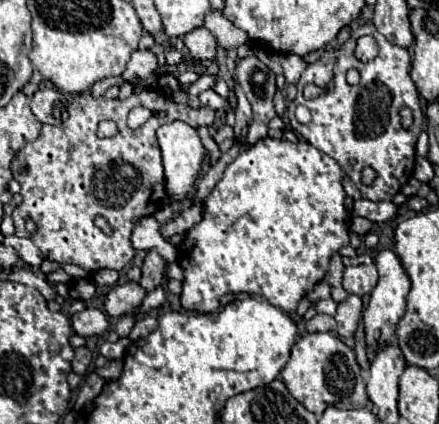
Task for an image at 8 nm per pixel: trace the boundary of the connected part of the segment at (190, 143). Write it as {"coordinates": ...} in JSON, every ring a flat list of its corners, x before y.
{"coordinates":[[176,120,172,124,164,124,156,130,156,136,158,136,158,144,160,144,160,150,162,150,162,162,164,162,164,174,166,174,166,192,170,196,172,202,184,202,184,200,190,200,192,192,194,192,194,184,200,176,200,170,202,170,202,162,204,162,204,146,198,138,198,132]]}

